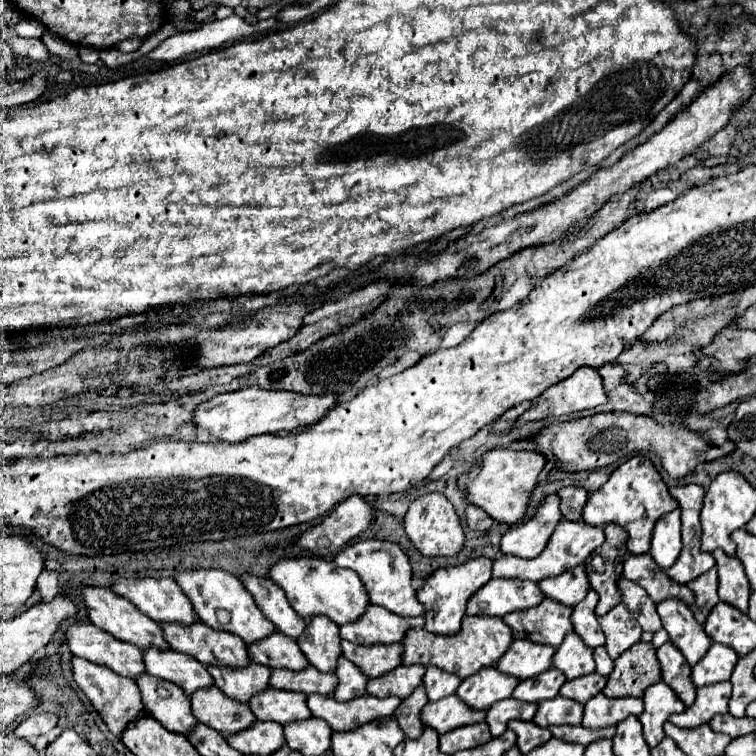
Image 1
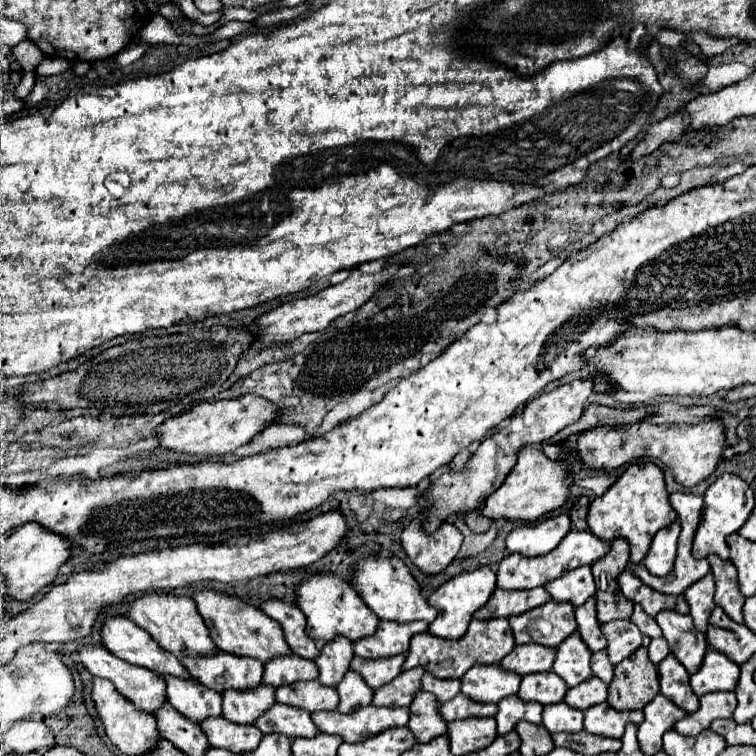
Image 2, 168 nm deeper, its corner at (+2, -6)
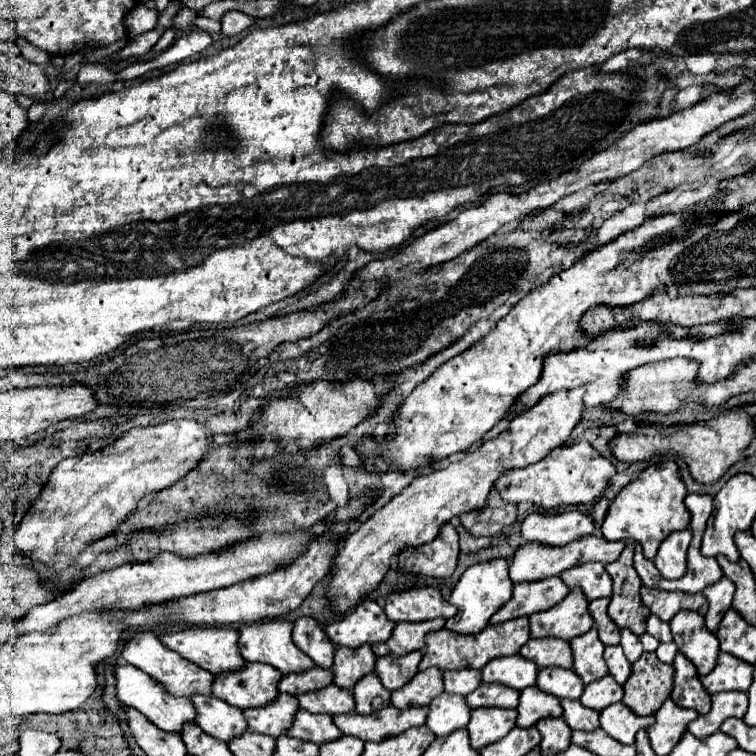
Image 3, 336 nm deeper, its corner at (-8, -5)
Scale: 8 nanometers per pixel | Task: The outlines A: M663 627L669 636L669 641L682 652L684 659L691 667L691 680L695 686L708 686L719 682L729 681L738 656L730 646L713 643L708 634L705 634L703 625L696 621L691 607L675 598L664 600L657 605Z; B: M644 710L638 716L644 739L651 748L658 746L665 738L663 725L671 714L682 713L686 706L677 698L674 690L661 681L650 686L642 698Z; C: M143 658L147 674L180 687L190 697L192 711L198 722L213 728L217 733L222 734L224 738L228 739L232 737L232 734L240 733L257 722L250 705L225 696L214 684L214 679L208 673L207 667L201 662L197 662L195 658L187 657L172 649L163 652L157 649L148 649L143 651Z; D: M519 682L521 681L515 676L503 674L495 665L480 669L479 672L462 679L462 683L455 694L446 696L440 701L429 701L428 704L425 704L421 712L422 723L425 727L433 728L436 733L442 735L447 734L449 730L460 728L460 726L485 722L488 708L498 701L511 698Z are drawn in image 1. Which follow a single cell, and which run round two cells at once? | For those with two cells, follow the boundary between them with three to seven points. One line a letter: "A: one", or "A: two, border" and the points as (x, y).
A: two, border (713, 643), (705, 654), (691, 667)
B: one
C: two, border (214, 685), (209, 688), (200, 688), (190, 697)
D: two, border (456, 693), (474, 709), (484, 709), (486, 711)

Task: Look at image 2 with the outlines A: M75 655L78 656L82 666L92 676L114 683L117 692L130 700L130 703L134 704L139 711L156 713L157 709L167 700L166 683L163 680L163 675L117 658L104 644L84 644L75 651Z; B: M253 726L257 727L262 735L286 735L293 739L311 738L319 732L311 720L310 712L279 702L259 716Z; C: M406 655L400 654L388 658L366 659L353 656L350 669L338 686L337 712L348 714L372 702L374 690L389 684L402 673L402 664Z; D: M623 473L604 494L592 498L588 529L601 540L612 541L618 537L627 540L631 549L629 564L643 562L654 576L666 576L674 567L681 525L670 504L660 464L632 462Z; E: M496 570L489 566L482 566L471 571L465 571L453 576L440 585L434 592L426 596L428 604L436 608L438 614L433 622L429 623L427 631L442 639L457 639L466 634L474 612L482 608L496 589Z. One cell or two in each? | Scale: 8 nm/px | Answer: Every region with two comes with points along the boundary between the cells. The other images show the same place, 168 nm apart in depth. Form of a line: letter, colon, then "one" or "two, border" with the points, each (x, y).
A: one
B: one
C: two, border (350, 669), (353, 669), (373, 690)
D: two, border (676, 520), (662, 527), (653, 536), (642, 561)
E: one

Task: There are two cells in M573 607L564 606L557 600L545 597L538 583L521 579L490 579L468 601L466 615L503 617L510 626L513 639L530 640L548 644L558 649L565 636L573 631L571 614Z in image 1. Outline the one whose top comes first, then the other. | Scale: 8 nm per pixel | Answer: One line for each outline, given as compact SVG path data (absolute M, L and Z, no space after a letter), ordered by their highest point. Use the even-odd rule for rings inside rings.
M490 579L485 586L477 590L468 601L466 615L503 617L509 612L517 612L525 608L537 606L544 600L544 593L538 583L521 579Z
M544 597L537 606L509 612L503 619L512 629L513 639L548 644L558 649L565 636L573 631L572 611L573 607Z

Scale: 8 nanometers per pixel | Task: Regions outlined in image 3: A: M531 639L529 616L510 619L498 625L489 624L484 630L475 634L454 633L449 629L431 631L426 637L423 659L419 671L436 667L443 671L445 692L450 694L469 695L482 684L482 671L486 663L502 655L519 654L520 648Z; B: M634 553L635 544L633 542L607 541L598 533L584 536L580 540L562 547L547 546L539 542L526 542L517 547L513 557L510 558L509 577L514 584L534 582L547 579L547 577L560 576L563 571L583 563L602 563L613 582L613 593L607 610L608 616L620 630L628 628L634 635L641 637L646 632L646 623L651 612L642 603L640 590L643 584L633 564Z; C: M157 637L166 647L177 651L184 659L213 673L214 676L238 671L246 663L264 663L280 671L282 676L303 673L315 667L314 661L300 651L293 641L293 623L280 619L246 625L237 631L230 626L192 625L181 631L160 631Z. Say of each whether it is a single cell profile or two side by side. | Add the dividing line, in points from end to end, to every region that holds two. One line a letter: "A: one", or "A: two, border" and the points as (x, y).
A: two, border (480, 670), (478, 668), (464, 667), (443, 672)
B: two, border (628, 543), (614, 560), (605, 565)
C: two, border (239, 631), (237, 647), (239, 653), (247, 662)

